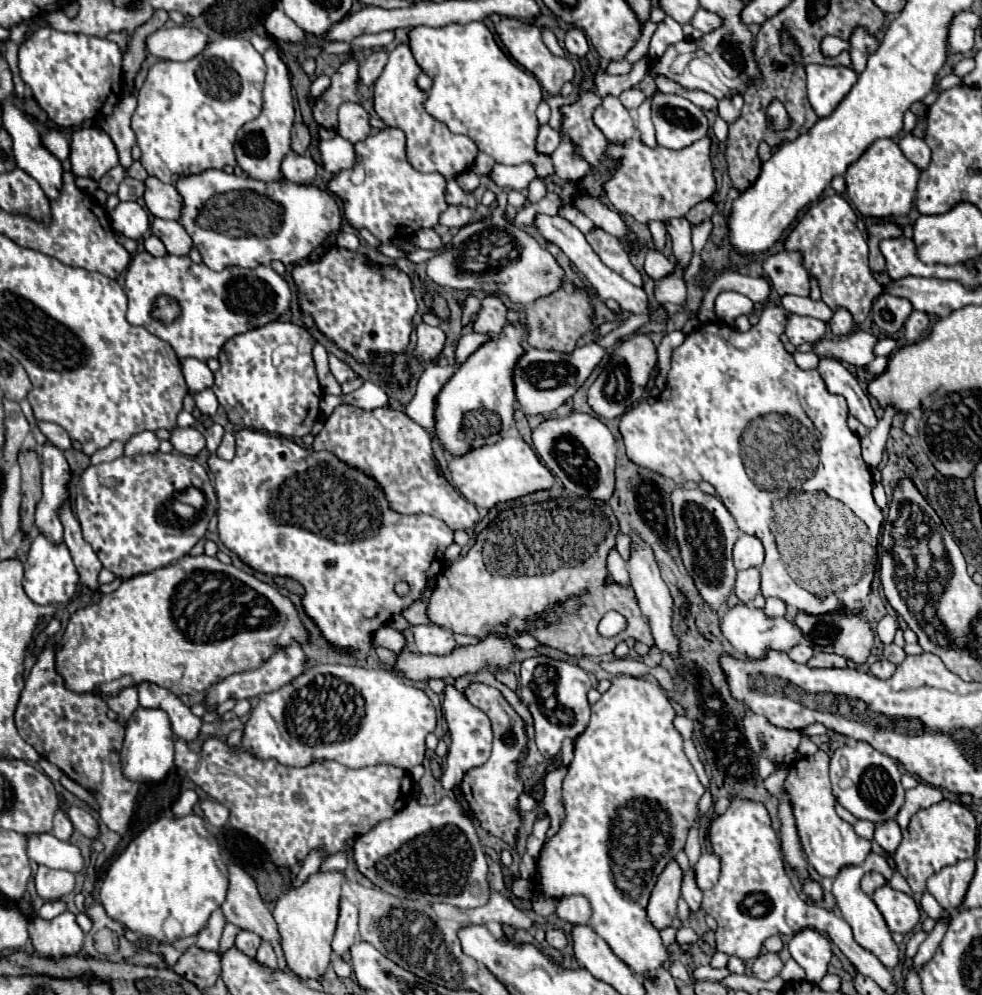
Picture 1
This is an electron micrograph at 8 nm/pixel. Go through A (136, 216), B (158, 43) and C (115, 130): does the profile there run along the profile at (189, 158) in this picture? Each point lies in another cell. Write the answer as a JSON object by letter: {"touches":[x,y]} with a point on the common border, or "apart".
{"A":"apart","B":{"touches":[187,59]},"C":{"touches":[130,121]}}

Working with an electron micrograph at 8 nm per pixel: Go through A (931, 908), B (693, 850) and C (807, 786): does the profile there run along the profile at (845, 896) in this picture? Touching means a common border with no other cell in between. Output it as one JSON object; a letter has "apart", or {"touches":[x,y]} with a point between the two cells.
{"A":"apart","B":"apart","C":{"touches":[852,865]}}

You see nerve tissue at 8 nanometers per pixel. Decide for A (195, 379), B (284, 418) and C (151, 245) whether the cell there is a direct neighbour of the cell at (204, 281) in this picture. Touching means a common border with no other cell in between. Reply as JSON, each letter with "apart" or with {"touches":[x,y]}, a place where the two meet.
{"A":{"touches":[195,358]},"B":{"touches":[242,332]},"C":{"touches":[153,255]}}

